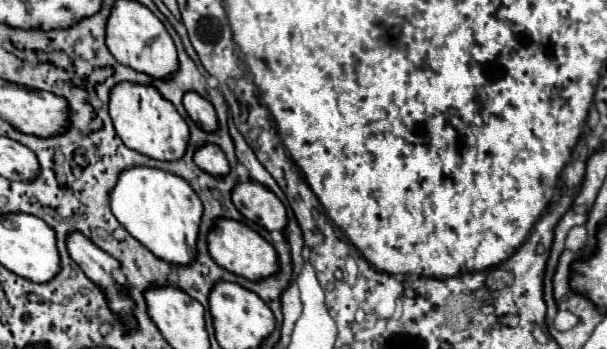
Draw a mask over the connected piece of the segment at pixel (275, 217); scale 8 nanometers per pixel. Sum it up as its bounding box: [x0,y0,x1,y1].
[232,181,286,231]

